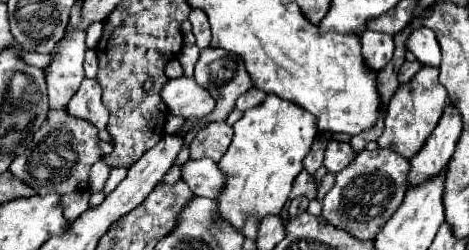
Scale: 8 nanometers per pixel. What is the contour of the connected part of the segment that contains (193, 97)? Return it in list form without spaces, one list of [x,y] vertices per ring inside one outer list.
[[[187,76],[169,80],[159,94],[161,100],[167,104],[169,112],[175,116],[205,116],[215,108],[215,100],[211,98],[211,94]]]

